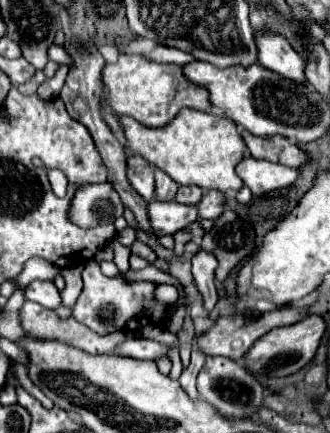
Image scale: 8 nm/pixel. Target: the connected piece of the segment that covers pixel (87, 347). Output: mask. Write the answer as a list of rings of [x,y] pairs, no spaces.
[[[29,300],[21,308],[21,324],[29,336],[61,340],[89,354],[111,354],[119,344],[127,340],[125,332],[99,336],[79,324],[75,318],[59,318],[53,310],[43,308],[41,304],[33,304]]]

